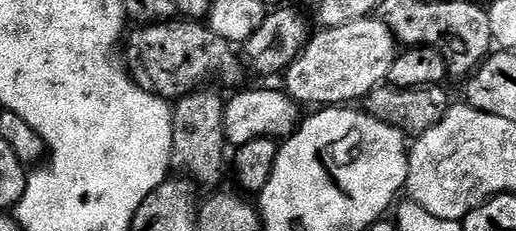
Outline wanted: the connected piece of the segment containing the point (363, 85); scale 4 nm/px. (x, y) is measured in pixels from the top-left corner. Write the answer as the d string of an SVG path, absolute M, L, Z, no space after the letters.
M360 18L351 20L351 24L318 31L283 72L283 89L294 102L302 107L313 106L309 108L353 104L356 98L364 99L388 79L391 64L399 53L399 43L380 18Z

